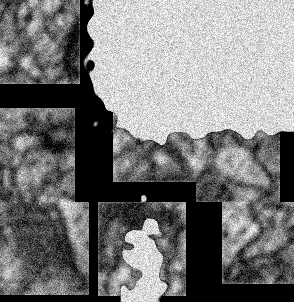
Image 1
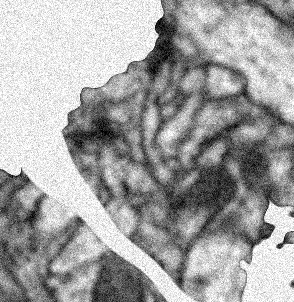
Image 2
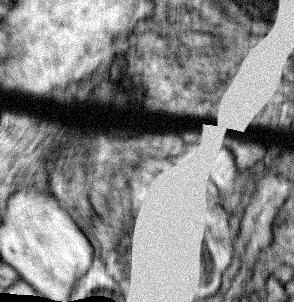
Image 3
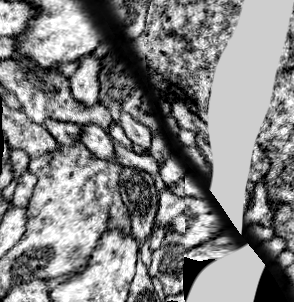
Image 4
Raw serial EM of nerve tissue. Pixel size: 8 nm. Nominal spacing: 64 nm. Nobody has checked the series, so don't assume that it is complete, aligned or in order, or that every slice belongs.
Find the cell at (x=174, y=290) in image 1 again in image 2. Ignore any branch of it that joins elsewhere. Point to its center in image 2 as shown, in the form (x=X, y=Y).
(x=162, y=247)

